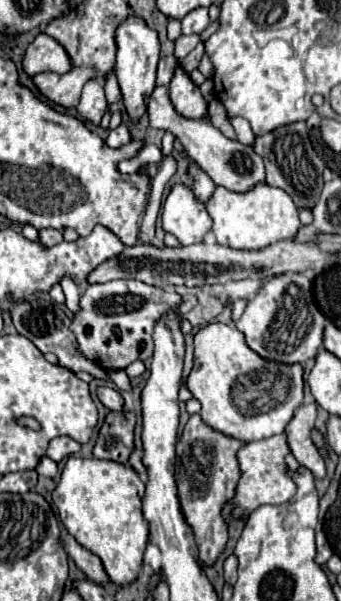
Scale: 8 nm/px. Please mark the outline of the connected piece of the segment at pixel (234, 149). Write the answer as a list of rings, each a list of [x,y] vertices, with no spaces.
[[[155,87],[147,101],[147,115],[149,115],[149,125],[155,129],[171,131],[187,151],[187,155],[199,163],[199,167],[221,187],[235,191],[235,193],[247,193],[251,191],[257,183],[265,181],[265,163],[263,159],[253,151],[253,147],[239,145],[235,139],[227,139],[217,127],[213,127],[209,121],[199,121],[199,119],[187,119],[175,111],[171,105],[167,87]]]

